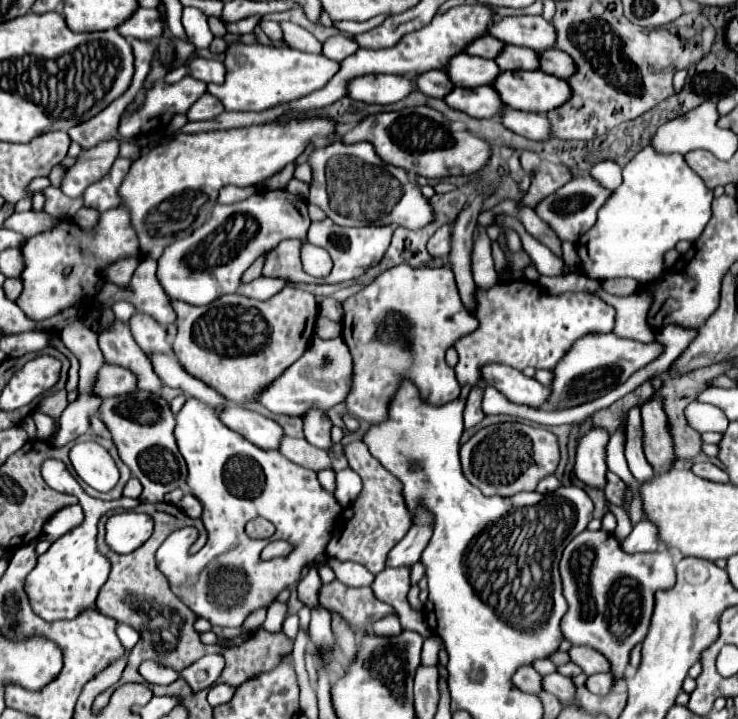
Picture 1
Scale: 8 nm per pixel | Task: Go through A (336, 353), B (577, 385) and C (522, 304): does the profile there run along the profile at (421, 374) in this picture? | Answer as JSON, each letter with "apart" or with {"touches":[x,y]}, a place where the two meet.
{"A":{"touches":[352,365]},"B":"apart","C":{"touches":[472,331]}}

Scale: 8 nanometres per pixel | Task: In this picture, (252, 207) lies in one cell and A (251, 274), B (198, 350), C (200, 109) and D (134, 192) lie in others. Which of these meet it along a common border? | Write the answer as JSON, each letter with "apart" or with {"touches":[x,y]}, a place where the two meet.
{"A":{"touches":[249,267]},"B":{"touches":[201,305]},"C":"apart","D":{"touches":[189,234]}}

